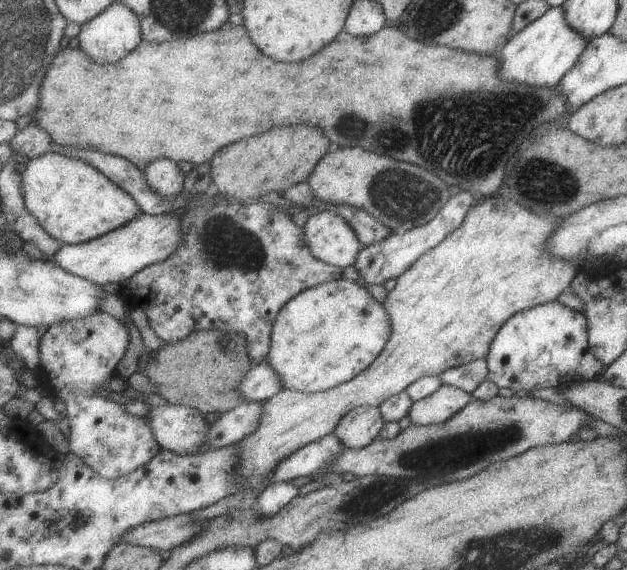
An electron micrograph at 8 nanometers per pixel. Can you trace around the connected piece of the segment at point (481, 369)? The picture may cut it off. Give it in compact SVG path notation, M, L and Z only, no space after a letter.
M485 358L474 360L473 362L456 366L439 373L441 384L446 384L462 391L473 392L487 374L487 363Z

